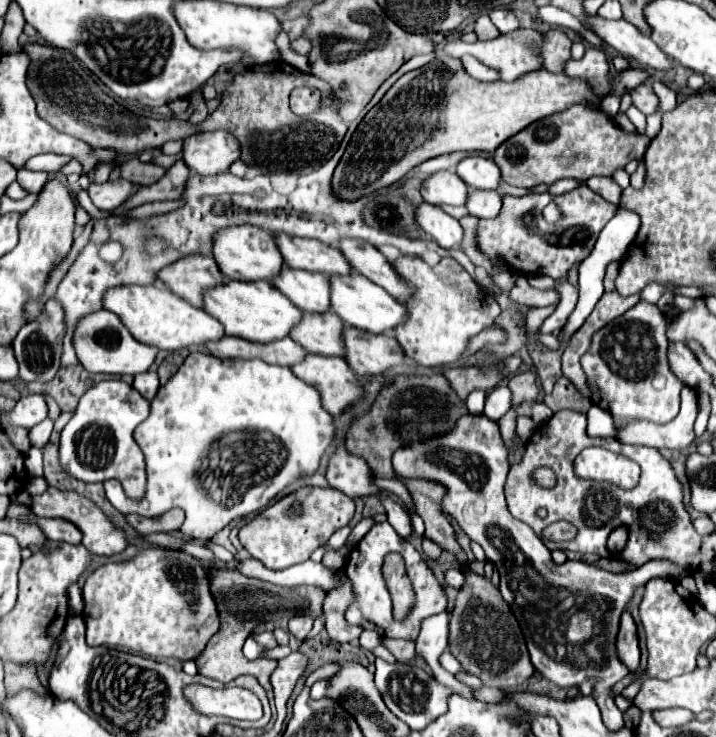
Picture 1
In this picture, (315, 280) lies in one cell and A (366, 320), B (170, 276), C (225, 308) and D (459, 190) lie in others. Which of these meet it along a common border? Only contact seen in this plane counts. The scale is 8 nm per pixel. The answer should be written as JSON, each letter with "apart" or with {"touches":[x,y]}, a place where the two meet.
{"A":{"touches":[330,293]},"B":"apart","C":{"touches":[287,297]},"D":"apart"}

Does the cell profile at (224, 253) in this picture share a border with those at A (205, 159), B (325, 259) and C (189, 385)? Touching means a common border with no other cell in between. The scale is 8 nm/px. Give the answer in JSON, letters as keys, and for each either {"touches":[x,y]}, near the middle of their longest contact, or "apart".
{"A":"apart","B":{"touches":[279,250]},"C":"apart"}

